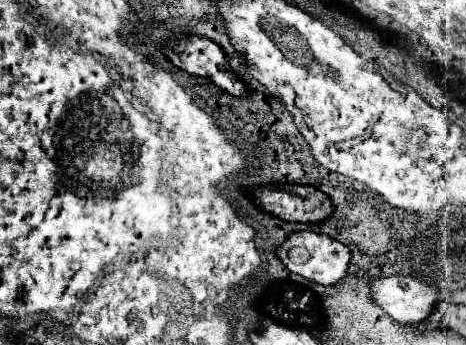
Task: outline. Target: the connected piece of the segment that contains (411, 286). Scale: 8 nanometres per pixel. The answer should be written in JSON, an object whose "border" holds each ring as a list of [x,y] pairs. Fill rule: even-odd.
{"border":[[[390,275],[370,283],[370,299],[398,323],[420,323],[438,301],[438,291],[412,277]]]}

